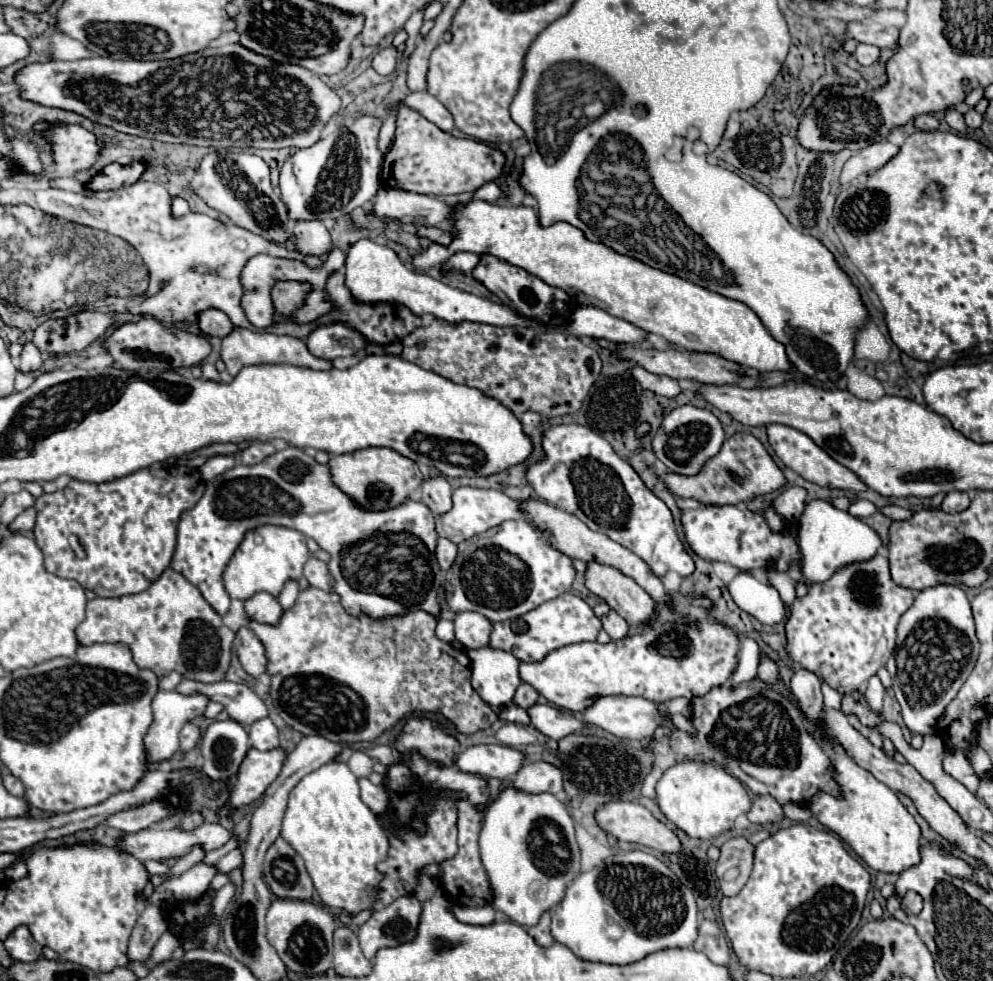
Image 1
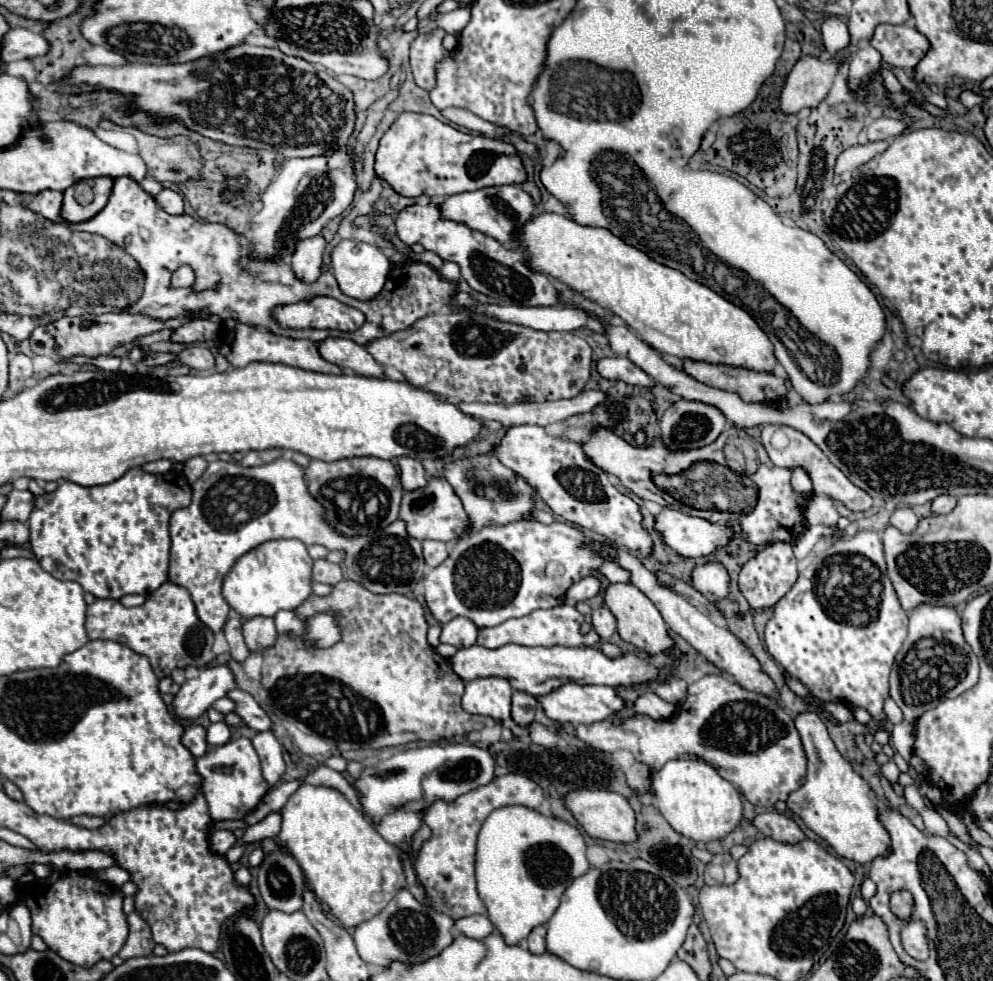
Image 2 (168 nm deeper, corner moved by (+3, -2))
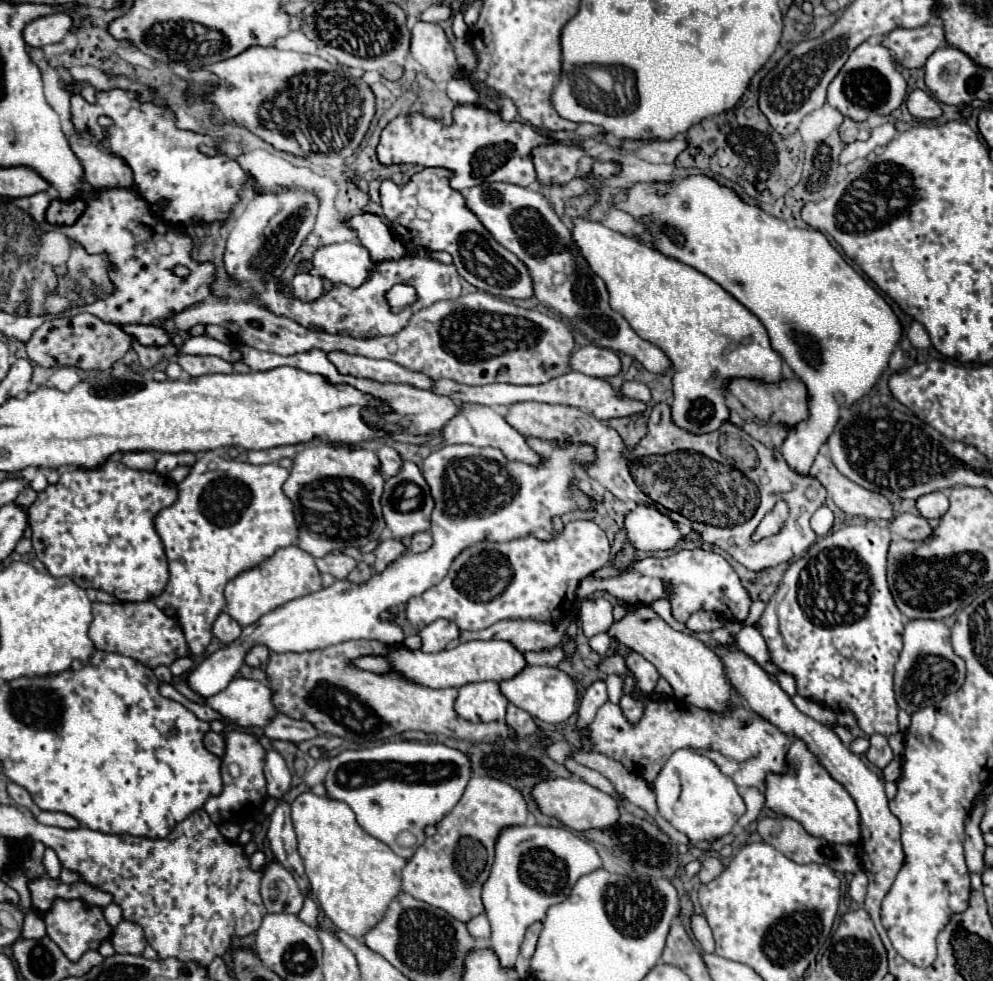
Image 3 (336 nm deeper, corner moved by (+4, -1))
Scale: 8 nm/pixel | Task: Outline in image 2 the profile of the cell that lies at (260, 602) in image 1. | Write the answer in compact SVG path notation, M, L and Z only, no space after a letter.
M251 617L243 621L243 637L251 653L259 653L271 647L277 639L277 629L273 617Z

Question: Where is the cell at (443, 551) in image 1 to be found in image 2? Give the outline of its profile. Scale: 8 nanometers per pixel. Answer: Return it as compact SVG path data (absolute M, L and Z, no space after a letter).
M423 541L423 557L429 567L437 567L447 559L447 543L443 541Z

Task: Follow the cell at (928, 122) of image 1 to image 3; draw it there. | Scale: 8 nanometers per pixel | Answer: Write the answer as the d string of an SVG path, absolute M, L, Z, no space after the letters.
M844 120L840 124L840 138L844 144L856 142L856 140L866 140L866 136L870 136L870 126L866 122Z

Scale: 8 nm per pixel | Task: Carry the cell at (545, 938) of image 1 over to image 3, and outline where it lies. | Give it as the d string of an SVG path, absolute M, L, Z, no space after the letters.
M534 922L526 930L526 936L524 936L524 942L522 942L522 948L520 948L520 954L524 958L530 958L534 954L534 948L536 948L536 942L538 942L538 936L540 936L540 930L542 930L542 922Z

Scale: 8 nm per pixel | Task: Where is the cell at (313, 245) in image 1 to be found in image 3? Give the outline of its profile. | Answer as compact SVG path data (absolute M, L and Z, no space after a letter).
M304 262L300 266L300 272L294 276L292 286L294 286L294 290L292 290L294 292L294 298L300 300L300 302L314 302L324 292L322 278L308 274L308 262Z

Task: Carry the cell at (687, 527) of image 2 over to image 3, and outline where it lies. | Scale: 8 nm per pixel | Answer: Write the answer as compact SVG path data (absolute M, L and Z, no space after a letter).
M638 504L626 514L624 528L632 546L642 552L670 550L682 538L682 534L674 528L674 522L668 516L660 514L654 506L644 504Z

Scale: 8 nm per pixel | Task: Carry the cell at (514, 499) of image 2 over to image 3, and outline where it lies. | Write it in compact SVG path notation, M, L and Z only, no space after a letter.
M526 438L526 442L542 458L538 466L512 462L498 448L456 444L434 450L422 464L422 476L428 482L430 494L434 498L434 510L430 516L430 534L434 544L426 552L402 554L398 560L390 562L384 572L372 574L364 584L336 580L332 586L264 614L258 622L242 628L238 640L202 660L198 668L188 674L190 688L204 698L222 692L222 688L226 688L226 684L230 684L230 680L236 676L246 652L258 644L278 654L310 652L348 640L400 644L404 640L402 630L398 626L380 622L380 614L390 606L402 604L412 596L420 596L426 592L426 588L438 584L462 550L482 540L510 542L526 536L550 540L554 536L554 516L576 510L592 510L596 506L592 496L578 490L576 476L576 468L588 468L596 460L594 446L574 442L560 444L542 438Z

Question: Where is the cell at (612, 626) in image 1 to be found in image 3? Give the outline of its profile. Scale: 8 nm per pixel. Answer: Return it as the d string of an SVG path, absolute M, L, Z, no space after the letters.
M606 598L584 600L580 608L580 624L586 638L592 638L600 632L608 632L608 628L614 624L610 602Z

